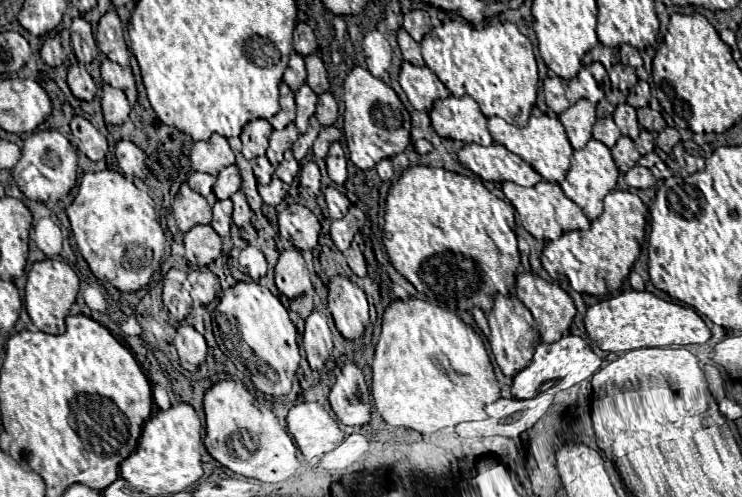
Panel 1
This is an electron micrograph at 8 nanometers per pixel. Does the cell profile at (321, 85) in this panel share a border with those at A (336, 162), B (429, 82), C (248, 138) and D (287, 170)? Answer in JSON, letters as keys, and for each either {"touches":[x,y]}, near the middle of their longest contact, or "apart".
{"A":"apart","B":"apart","C":"apart","D":"apart"}

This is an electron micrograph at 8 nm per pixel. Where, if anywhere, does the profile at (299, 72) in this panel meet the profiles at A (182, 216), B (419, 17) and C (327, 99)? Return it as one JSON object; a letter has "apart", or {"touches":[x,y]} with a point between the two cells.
{"A":"apart","B":"apart","C":"apart"}

